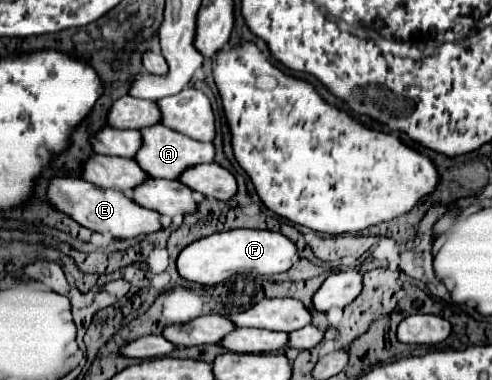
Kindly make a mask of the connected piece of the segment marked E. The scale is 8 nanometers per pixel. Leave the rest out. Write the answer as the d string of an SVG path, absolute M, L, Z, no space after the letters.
M53 178L47 190L47 198L73 220L83 224L93 232L109 232L115 238L137 238L141 234L153 234L161 230L161 214L155 210L147 210L123 192L117 190L103 190L91 182L79 178Z

